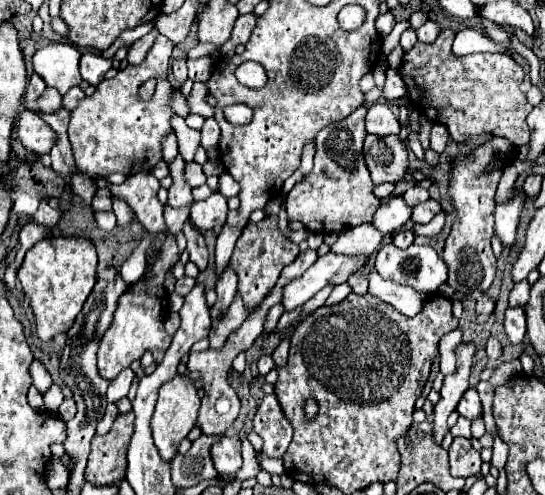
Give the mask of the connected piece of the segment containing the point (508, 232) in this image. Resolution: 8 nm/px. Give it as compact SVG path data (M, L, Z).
M521 180L515 186L513 200L509 200L505 206L497 206L497 210L495 210L495 232L503 240L503 246L507 246L507 248L511 248L511 244L515 242L521 208L525 204L525 196L517 190L519 184L521 184Z

